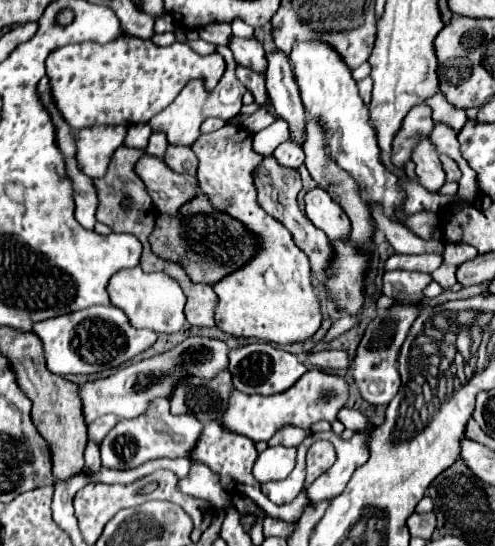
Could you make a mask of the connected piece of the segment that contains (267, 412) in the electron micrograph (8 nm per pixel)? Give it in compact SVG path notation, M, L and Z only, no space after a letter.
M307 370L295 388L289 388L287 392L275 394L275 396L247 396L243 392L233 392L231 394L231 406L223 414L223 424L231 428L233 432L239 432L253 442L269 440L277 428L283 424L299 426L307 430L311 424L319 420L337 420L337 412L345 406L349 400L349 380L339 376L339 374L327 374L323 370Z

